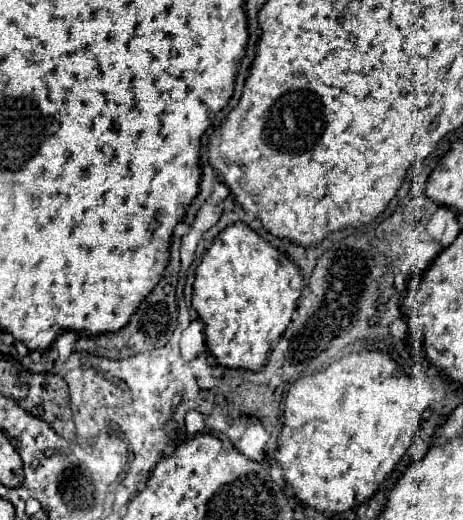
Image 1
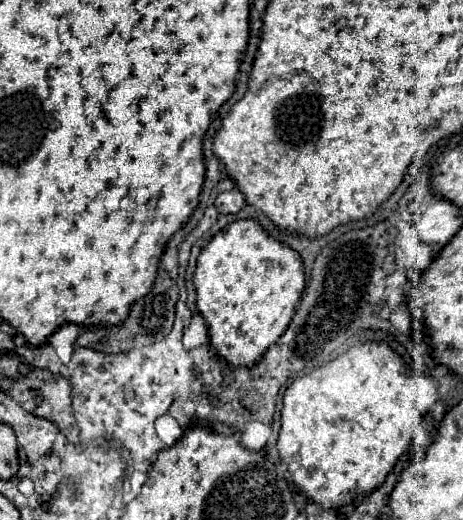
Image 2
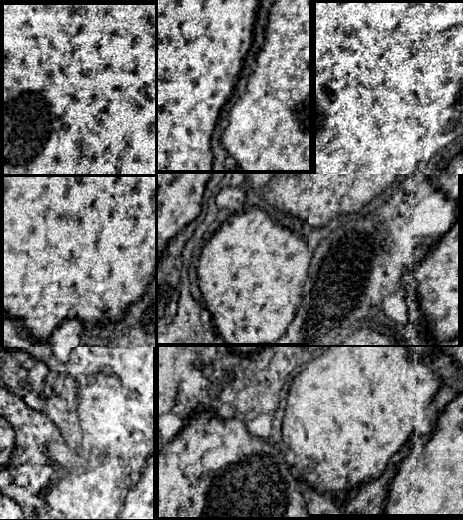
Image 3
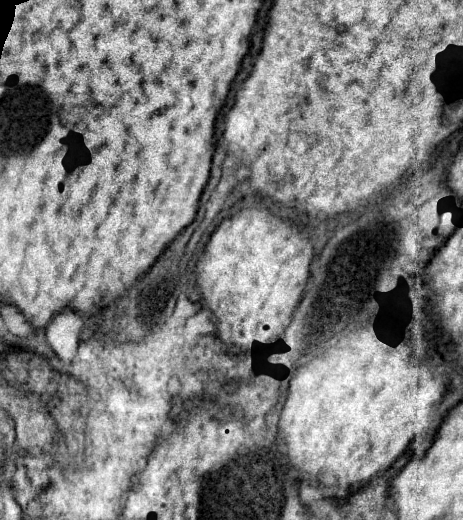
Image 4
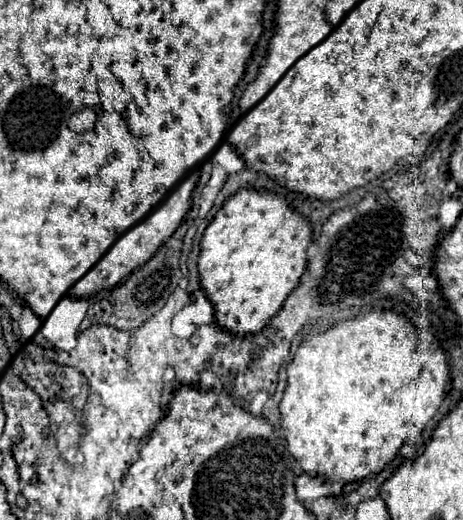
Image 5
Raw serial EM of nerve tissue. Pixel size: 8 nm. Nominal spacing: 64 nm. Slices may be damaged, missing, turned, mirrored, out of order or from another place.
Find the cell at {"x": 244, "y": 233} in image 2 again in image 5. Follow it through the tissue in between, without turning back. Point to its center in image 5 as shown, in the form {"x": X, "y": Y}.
{"x": 252, "y": 251}

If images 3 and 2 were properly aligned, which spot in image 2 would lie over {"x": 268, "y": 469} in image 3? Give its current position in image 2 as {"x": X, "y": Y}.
{"x": 264, "y": 473}

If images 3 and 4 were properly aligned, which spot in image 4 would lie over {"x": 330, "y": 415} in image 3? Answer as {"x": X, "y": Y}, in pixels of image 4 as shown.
{"x": 331, "y": 421}

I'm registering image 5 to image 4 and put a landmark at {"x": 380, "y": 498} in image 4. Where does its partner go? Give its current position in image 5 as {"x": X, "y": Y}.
{"x": 372, "y": 501}

